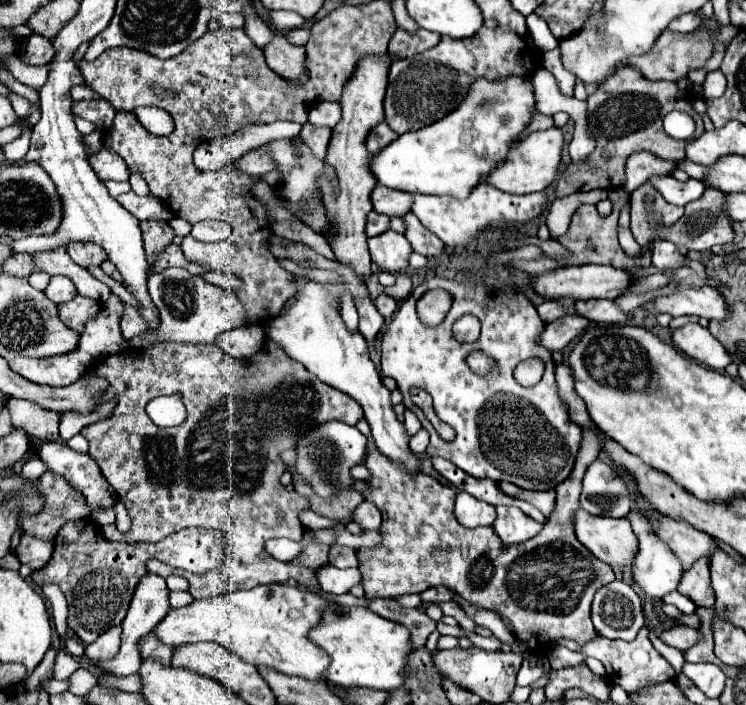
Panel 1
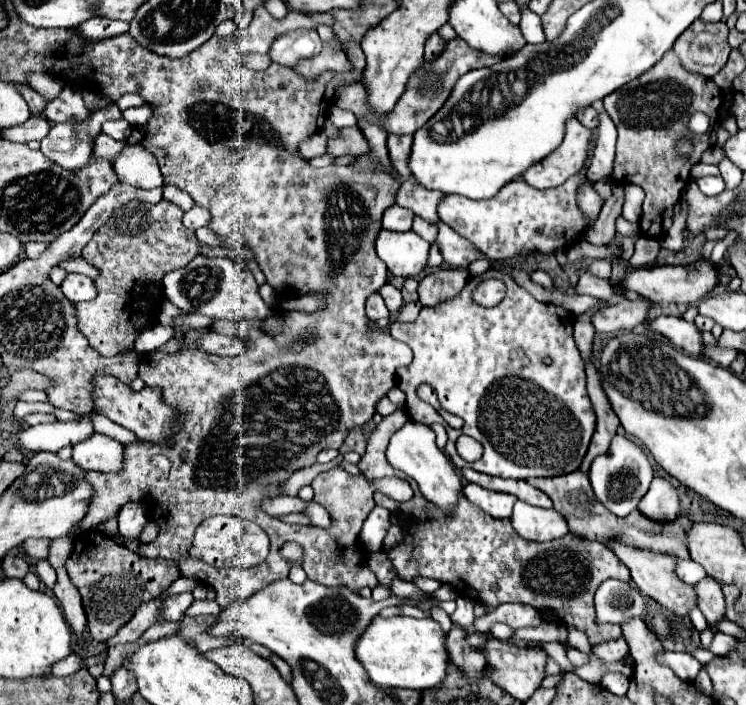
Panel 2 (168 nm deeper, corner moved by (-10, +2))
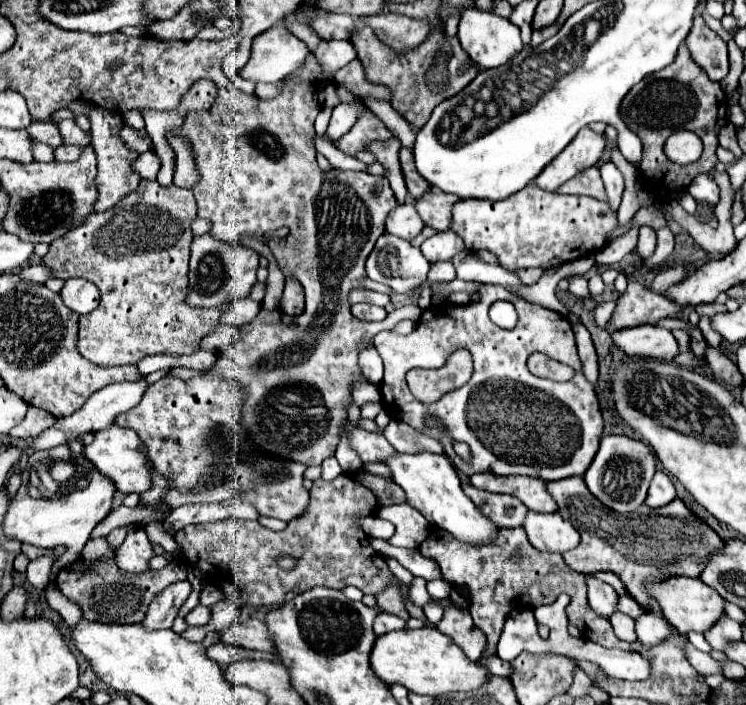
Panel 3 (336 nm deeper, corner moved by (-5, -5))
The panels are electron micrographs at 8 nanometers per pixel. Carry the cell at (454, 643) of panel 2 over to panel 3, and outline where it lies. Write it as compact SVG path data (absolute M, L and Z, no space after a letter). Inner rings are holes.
M455 608L445 610L441 622L437 624L437 630L449 636L469 660L477 660L487 646L487 638L483 632L479 632L479 628L475 628L469 612L459 612Z

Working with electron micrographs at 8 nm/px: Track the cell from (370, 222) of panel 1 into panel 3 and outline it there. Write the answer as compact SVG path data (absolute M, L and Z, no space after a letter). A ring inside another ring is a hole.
M409 202L391 210L385 220L385 230L393 236L403 238L403 240L413 240L423 230L423 226L425 224L421 222L419 214L415 212L413 204L409 204Z

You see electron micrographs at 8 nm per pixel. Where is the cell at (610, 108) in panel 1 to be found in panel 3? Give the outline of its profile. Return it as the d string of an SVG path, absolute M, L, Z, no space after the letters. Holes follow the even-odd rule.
M685 44L679 46L675 60L667 68L655 72L655 76L647 76L647 80L641 80L631 92L627 92L619 110L621 110L621 118L627 124L627 128L635 132L643 142L643 156L641 156L641 162L637 164L637 170L639 170L641 184L645 188L649 188L651 192L663 190L663 198L665 198L667 194L671 194L673 184L687 188L697 174L709 172L715 168L715 162L717 162L715 150L719 146L717 142L719 108L721 108L721 122L723 122L725 108L727 108L727 96L723 94L719 82L707 80L707 74L691 60ZM679 130L695 132L705 144L705 150L695 164L675 166L663 154L665 140Z

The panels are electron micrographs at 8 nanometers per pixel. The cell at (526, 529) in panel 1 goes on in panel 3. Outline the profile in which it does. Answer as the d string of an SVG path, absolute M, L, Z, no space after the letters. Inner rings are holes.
M527 512L523 528L529 542L543 552L567 552L579 544L579 532L563 520L557 512L553 514L535 514Z

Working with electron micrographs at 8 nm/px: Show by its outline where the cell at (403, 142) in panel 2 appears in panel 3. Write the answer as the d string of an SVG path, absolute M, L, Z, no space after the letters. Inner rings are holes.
M401 148L399 150L399 160L401 160L401 170L403 170L403 176L405 176L405 184L407 184L407 190L413 198L419 198L423 192L427 192L431 186L419 176L419 172L415 170L415 162L413 162L413 152L411 148Z

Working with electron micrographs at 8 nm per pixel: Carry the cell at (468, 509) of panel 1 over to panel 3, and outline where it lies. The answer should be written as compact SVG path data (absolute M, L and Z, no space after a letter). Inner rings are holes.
M471 484L463 486L463 492L473 500L473 504L487 516L489 520L495 520L499 528L513 528L521 526L523 518L527 514L527 508L523 506L521 500L509 496L509 494L491 494L473 488Z

